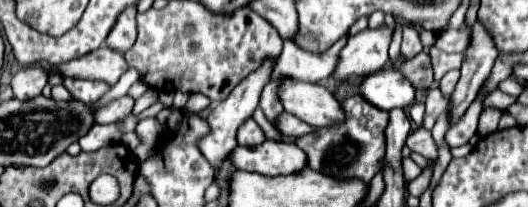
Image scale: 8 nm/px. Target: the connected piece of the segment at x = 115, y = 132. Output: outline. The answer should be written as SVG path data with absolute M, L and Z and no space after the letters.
M131 115L123 123L123 127L117 127L117 123L111 123L111 125L93 125L89 129L89 133L79 139L79 145L81 145L83 151L95 151L95 149L107 145L109 141L111 143L121 141L121 135L127 133L127 131L133 131L133 127L135 127L135 119Z

